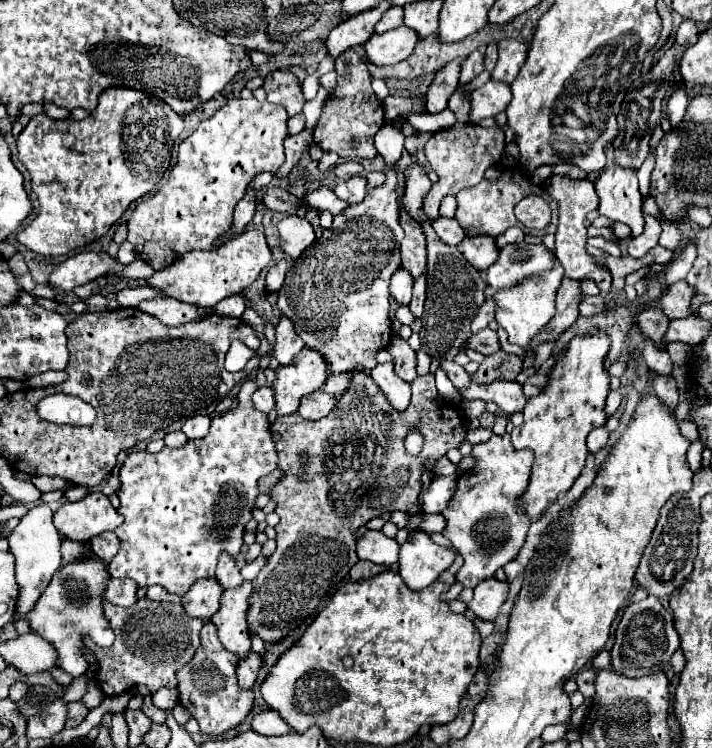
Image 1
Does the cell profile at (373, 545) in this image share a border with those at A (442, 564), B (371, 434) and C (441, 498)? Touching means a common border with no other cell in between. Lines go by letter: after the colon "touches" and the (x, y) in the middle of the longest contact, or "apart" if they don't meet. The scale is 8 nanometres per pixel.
A: touches (398, 555)
B: touches (355, 550)
C: apart

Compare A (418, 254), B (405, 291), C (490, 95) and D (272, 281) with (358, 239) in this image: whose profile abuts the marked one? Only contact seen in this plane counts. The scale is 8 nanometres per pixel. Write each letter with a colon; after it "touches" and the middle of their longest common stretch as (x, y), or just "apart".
A: touches (403, 236)
B: touches (389, 282)
C: apart
D: touches (284, 277)

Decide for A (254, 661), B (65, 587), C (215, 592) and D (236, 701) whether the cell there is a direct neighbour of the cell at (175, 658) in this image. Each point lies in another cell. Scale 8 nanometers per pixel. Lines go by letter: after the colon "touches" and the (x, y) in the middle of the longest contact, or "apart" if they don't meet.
A: apart
B: touches (111, 629)
C: touches (189, 615)
D: touches (192, 655)

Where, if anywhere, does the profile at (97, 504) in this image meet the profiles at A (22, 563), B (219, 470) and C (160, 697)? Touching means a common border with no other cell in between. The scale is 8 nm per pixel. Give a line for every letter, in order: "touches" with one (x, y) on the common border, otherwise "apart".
A: touches (55, 526)
B: touches (122, 519)
C: apart

